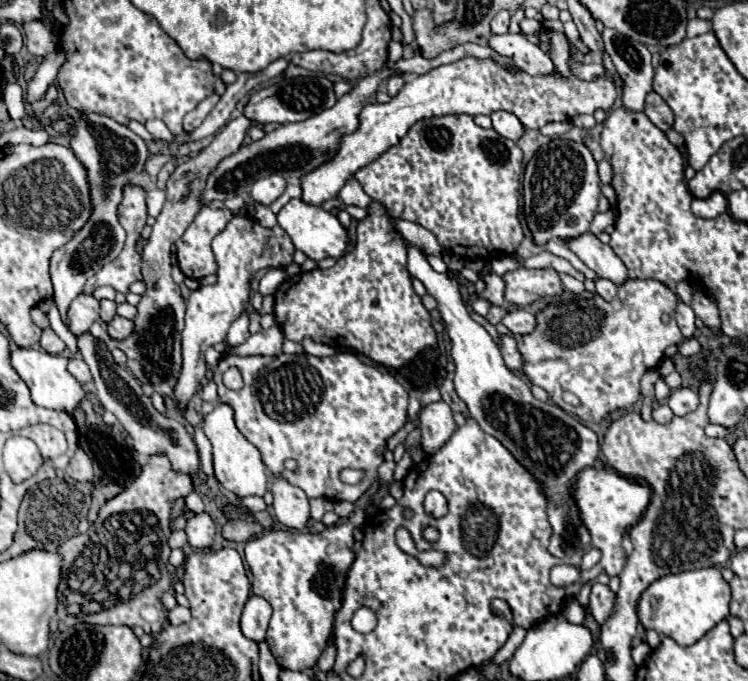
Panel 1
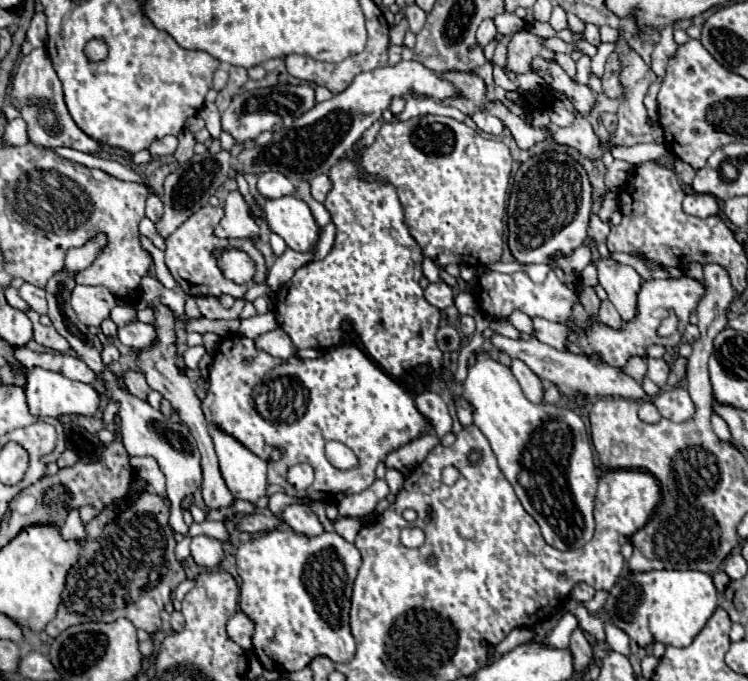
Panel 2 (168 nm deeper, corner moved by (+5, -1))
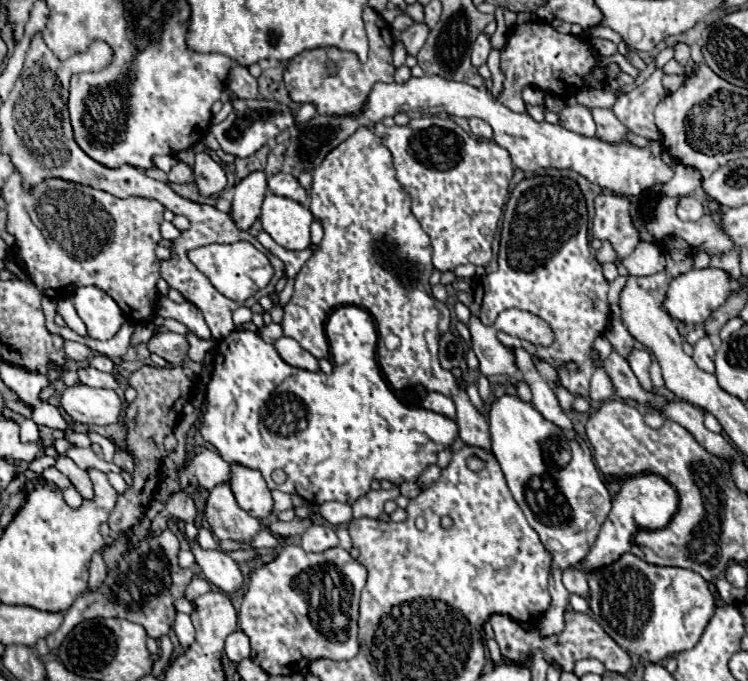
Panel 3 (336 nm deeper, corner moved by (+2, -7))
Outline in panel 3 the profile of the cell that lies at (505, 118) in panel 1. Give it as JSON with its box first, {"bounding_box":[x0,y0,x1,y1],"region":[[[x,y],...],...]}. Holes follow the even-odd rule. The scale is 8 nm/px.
{"bounding_box":[469,119,493,139],"region":[[[469,119],[469,125],[471,125],[471,133],[481,137],[481,139],[493,139],[493,129],[487,121],[483,119]]]}

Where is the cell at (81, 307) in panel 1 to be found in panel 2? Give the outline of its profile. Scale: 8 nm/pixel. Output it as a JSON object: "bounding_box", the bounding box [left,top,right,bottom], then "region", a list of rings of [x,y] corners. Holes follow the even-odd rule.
{"bounding_box":[72,285,116,327],"region":[[[76,285],[72,291],[72,309],[88,327],[100,327],[116,303],[116,297],[102,285]]]}

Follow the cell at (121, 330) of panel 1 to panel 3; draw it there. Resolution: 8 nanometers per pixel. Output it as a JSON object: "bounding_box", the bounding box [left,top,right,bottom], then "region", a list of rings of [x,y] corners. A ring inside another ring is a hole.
{"bounding_box":[147,331,189,363],"region":[[[165,331],[165,333],[159,333],[155,337],[151,337],[147,341],[147,349],[149,353],[157,353],[159,357],[167,359],[169,363],[179,363],[187,357],[187,349],[189,349],[189,343],[183,335],[177,335],[177,333],[171,333],[171,331]]]}

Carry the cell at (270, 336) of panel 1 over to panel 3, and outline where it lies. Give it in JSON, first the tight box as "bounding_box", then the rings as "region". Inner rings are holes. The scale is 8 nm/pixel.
{"bounding_box":[273,337,319,371],"region":[[[281,337],[273,343],[273,347],[277,349],[279,357],[289,363],[291,367],[297,367],[297,369],[307,369],[307,371],[317,371],[319,365],[317,365],[317,359],[307,353],[295,339],[291,337]]]}

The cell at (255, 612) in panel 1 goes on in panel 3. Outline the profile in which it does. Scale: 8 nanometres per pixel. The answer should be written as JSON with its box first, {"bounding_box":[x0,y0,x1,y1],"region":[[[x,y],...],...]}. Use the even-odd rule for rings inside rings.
{"bounding_box":[225,629,249,663],"region":[[[237,629],[237,631],[233,631],[227,639],[225,639],[225,655],[233,661],[233,663],[239,663],[241,659],[245,659],[245,657],[249,657],[249,639],[247,639],[247,635],[241,631],[241,629]]]}

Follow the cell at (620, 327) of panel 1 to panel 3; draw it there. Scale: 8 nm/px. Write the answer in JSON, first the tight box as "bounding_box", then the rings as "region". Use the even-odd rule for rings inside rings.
{"bounding_box":[663,269,731,325],"region":[[[691,269],[679,277],[675,277],[667,289],[663,299],[663,309],[677,321],[685,325],[701,325],[709,319],[713,309],[721,307],[731,293],[731,279],[727,279],[725,271],[719,269]]]}

